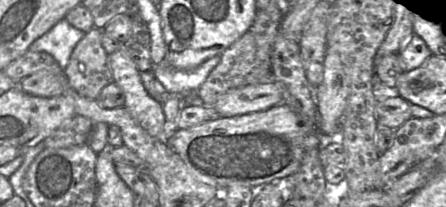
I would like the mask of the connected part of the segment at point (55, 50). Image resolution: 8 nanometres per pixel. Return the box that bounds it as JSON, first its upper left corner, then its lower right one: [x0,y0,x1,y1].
[29,18,85,70]

